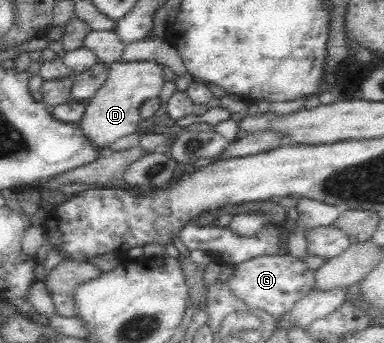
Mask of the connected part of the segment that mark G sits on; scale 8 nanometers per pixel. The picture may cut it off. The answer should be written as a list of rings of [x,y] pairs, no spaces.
[[[289,253],[283,256],[261,256],[243,264],[233,265],[233,276],[228,280],[230,291],[240,298],[253,312],[264,310],[276,319],[286,315],[294,306],[314,288],[314,270],[302,260]]]

